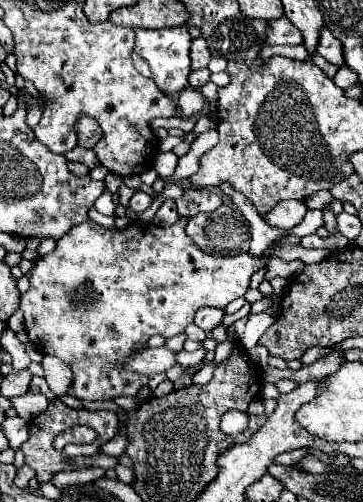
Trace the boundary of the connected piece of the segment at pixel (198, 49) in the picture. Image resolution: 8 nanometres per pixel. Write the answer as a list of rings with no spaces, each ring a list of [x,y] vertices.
[[[204,37],[192,41],[192,53],[190,53],[190,57],[192,57],[192,69],[194,71],[208,65],[210,51],[208,51],[208,45],[206,45],[206,39]]]

